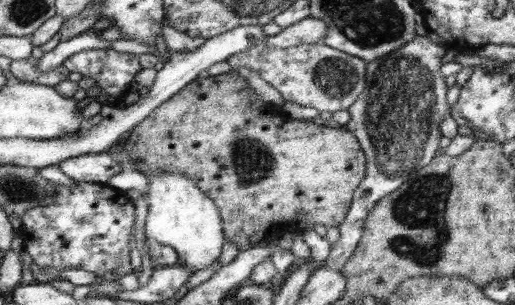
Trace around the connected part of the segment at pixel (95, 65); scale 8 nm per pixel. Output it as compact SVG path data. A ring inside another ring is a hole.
M111 47L86 49L79 51L63 61L63 66L70 72L78 72L82 77L91 77L106 91L116 98L116 104L124 99L130 85L141 70L139 55L121 53Z

